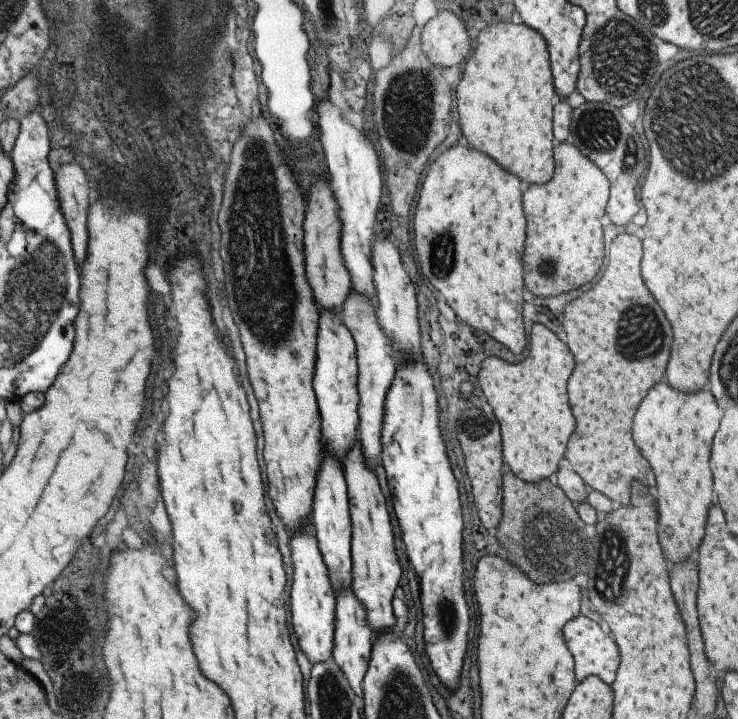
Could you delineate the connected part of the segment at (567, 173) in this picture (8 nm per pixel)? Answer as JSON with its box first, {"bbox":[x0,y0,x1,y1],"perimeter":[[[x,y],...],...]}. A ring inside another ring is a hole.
{"bbox":[523,142,610,296],"perimeter":[[[565,142],[555,143],[552,150],[553,172],[547,184],[529,184],[523,192],[523,214],[525,214],[525,244],[527,252],[527,290],[533,296],[555,296],[576,290],[587,284],[603,264],[603,234],[599,218],[605,214],[610,182],[599,172],[594,162],[587,160],[575,146]]]}

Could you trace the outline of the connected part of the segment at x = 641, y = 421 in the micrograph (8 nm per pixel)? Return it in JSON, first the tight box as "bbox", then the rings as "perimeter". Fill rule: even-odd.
{"bbox":[631,384,721,563],"perimeter":[[[655,384],[639,402],[631,420],[631,436],[641,456],[649,462],[655,482],[655,501],[659,544],[664,558],[671,563],[689,560],[689,554],[698,549],[704,535],[705,516],[711,504],[711,472],[709,472],[709,446],[717,430],[721,410],[713,396],[705,390],[683,394],[667,384]],[[669,434],[671,434],[671,466],[669,466]]]}

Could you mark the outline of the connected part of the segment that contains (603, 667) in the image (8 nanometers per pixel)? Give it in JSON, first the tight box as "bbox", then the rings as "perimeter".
{"bbox":[563,614,619,685],"perimeter":[[[580,614],[572,618],[563,625],[563,640],[565,640],[567,650],[569,650],[573,659],[575,684],[591,675],[598,676],[608,685],[613,682],[619,664],[617,646],[609,638],[601,636],[601,630],[599,630],[595,621],[591,622],[589,618]]]}

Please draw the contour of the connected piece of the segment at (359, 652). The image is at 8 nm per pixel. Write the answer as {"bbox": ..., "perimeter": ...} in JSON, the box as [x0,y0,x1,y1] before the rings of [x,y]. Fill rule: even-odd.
{"bbox":[331,588,374,696],"perimeter":[[[351,588],[335,592],[334,597],[334,631],[331,658],[339,666],[343,676],[347,678],[347,684],[355,692],[355,696],[362,696],[361,682],[367,668],[374,633],[371,626],[367,624],[363,604],[359,604],[359,600],[353,596]]]}

